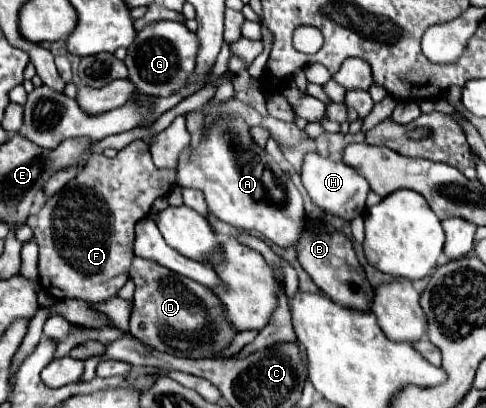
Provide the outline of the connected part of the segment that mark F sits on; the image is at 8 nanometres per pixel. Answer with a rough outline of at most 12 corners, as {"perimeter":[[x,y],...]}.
{"perimeter":[[144,141],[86,167],[28,219],[40,283],[100,303],[134,227],[176,185]]}

